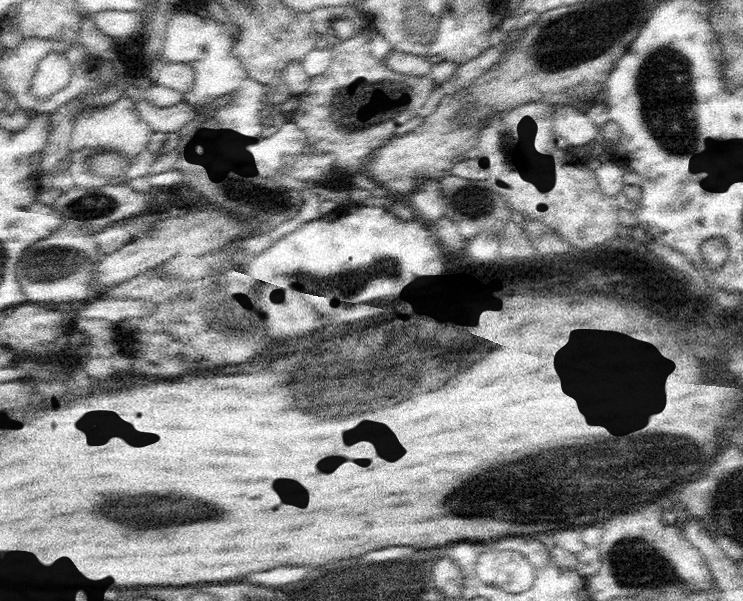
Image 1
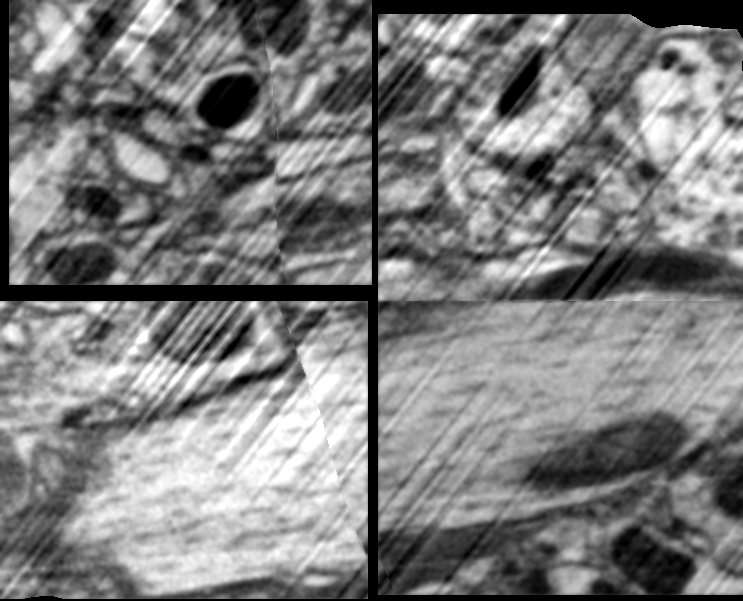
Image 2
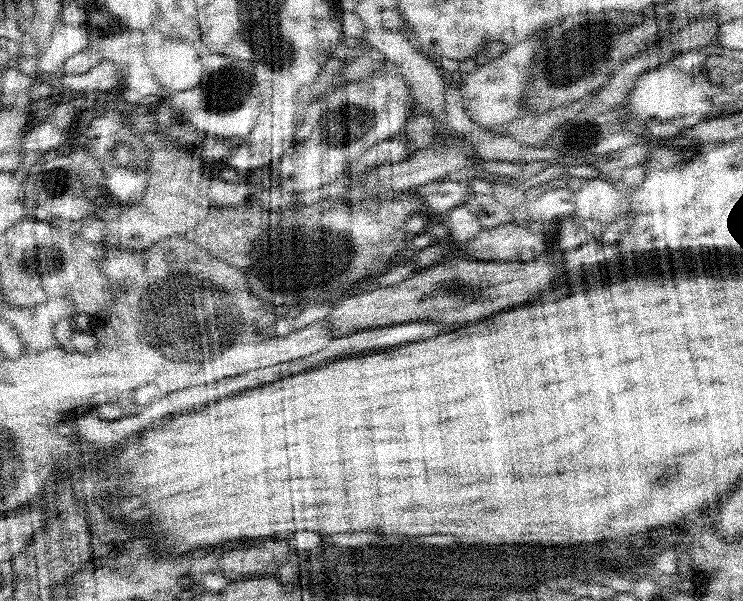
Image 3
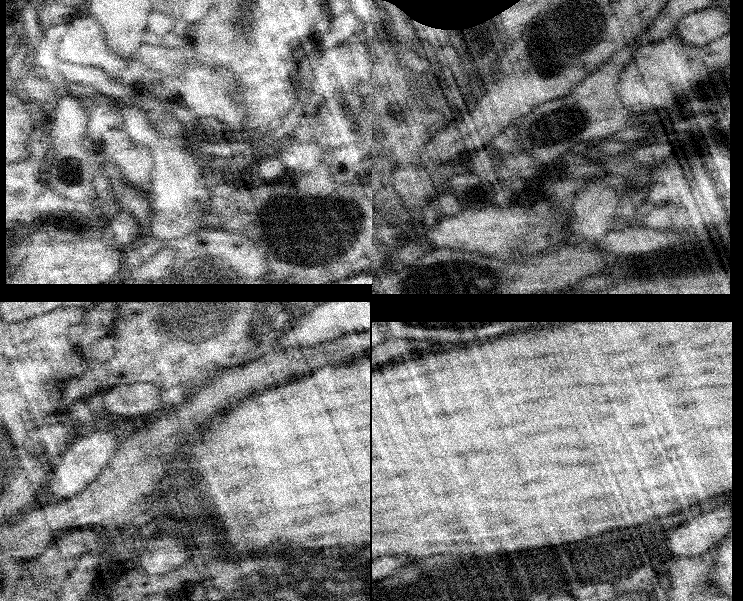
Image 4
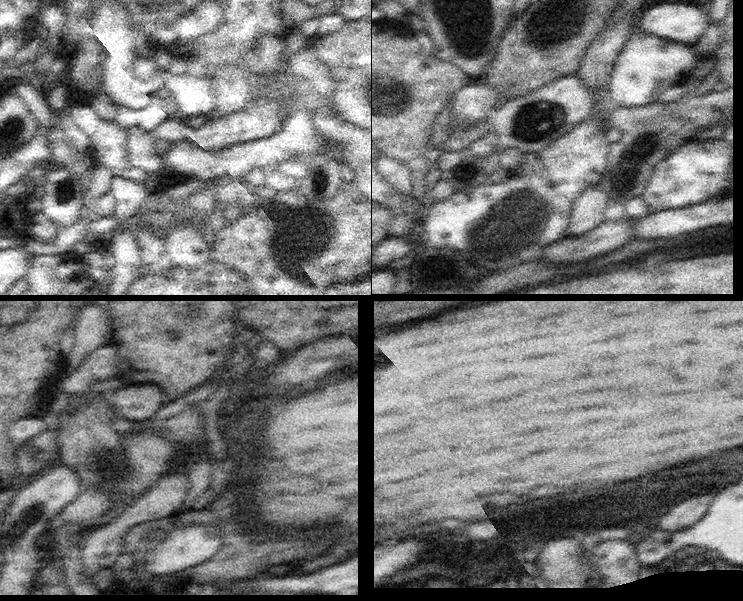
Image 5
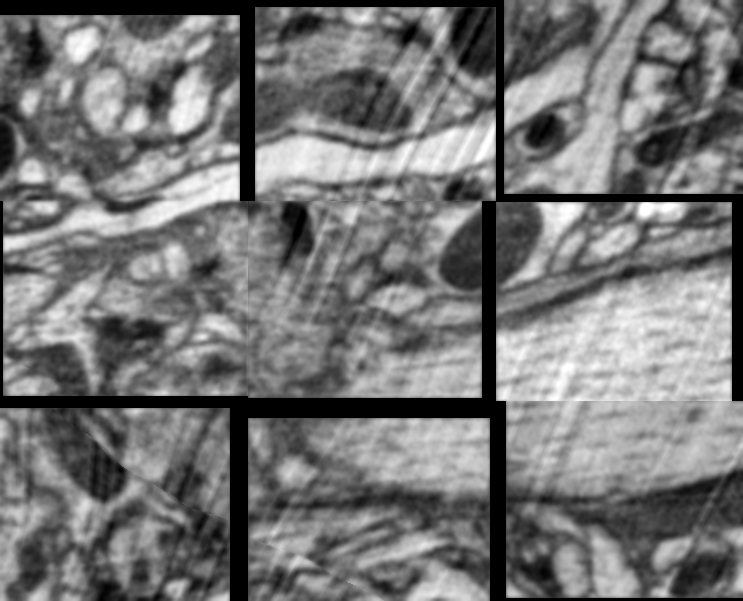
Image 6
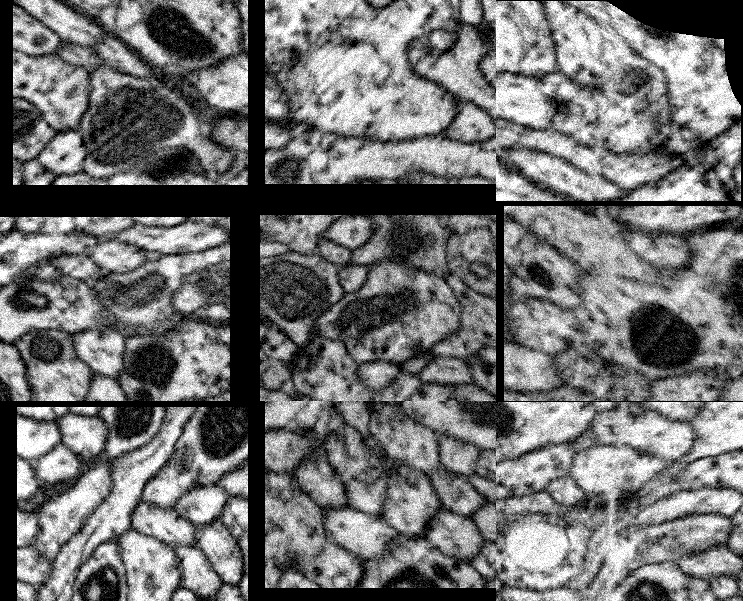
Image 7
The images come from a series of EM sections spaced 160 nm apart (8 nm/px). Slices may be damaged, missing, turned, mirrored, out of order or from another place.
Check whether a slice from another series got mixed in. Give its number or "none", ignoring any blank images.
7

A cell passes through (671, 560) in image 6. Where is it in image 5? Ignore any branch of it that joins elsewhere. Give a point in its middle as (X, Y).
(687, 514)

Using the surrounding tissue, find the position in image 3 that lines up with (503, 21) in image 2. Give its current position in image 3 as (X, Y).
(498, 32)

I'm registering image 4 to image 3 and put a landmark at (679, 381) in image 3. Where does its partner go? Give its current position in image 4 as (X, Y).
(663, 420)

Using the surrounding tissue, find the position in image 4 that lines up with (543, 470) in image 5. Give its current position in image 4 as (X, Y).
(538, 516)

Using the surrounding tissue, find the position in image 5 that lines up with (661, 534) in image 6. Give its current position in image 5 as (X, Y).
(662, 508)

